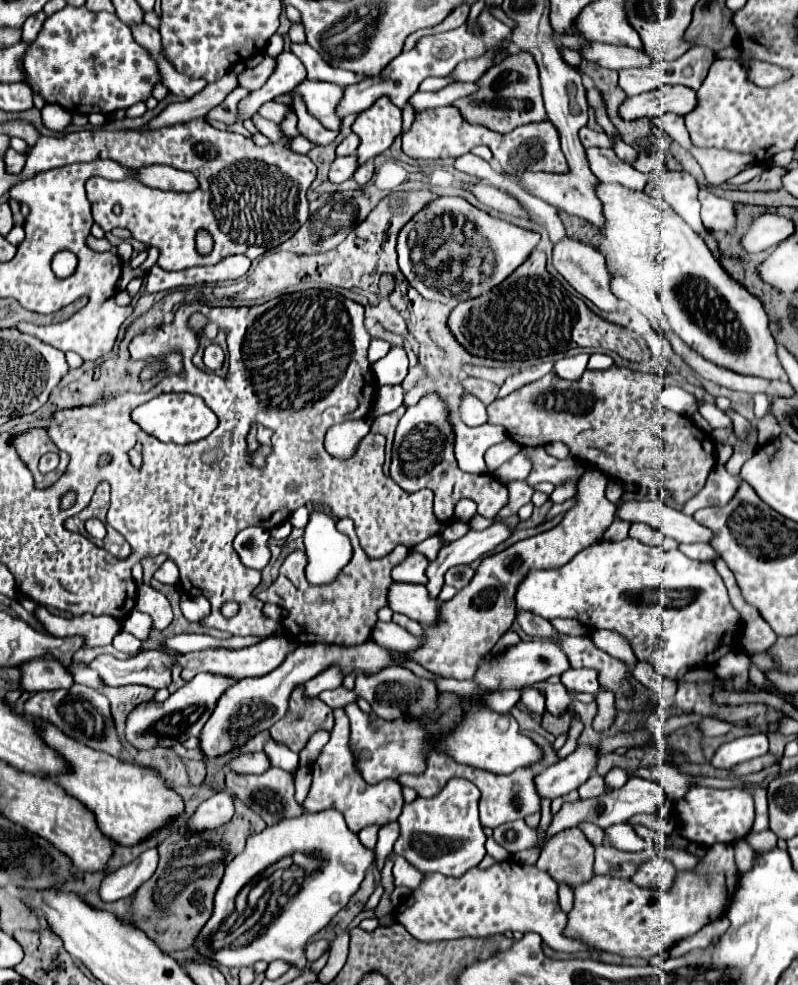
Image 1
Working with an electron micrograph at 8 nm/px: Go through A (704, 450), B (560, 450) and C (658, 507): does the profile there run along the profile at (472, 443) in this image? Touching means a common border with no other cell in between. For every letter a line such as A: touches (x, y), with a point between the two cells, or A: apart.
A: touches (501, 425)
B: apart
C: apart

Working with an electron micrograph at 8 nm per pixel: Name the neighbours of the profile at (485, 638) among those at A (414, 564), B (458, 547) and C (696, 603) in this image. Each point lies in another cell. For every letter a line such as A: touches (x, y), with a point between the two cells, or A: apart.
A: apart
B: touches (486, 555)
C: touches (549, 569)

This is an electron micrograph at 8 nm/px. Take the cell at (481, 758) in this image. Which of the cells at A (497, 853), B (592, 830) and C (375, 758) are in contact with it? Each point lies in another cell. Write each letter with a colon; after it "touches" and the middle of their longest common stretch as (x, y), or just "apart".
A: apart
B: apart
C: touches (453, 730)

